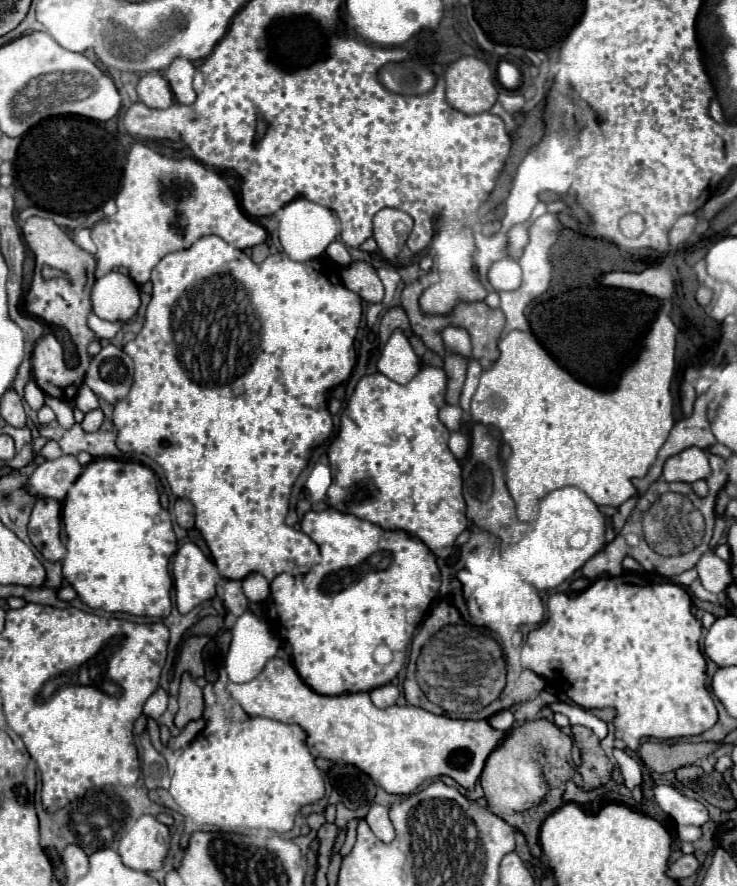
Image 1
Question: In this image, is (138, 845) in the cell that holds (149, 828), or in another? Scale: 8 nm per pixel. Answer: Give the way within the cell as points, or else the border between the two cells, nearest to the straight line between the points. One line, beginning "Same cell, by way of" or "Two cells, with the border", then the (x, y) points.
Same cell, by way of (149, 840)

